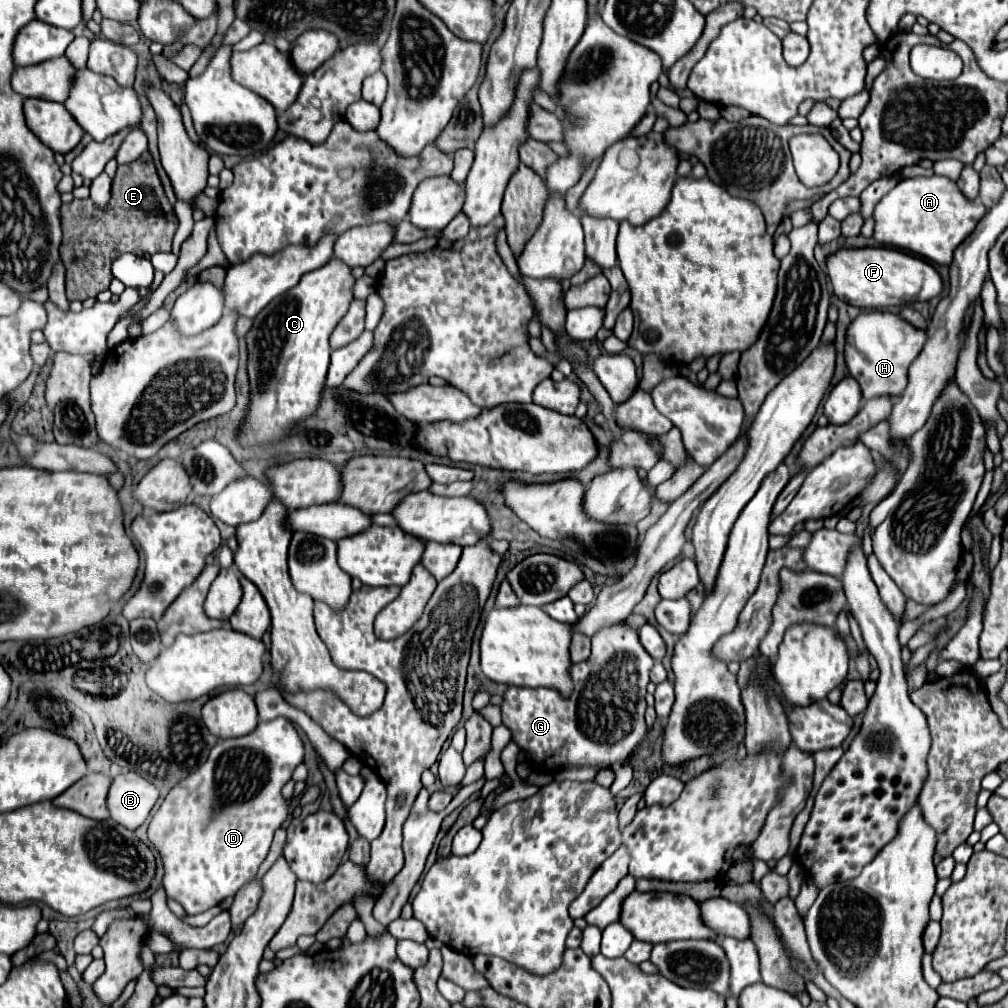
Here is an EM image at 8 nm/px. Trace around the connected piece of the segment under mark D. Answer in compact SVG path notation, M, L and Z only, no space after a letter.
M286 717L260 721L258 727L244 737L218 739L208 761L168 793L148 827L148 839L160 851L164 861L163 887L168 898L175 899L186 913L194 915L218 905L256 877L258 867L268 855L276 829L290 817L290 805L282 797L282 787L292 779L294 769L302 761L304 741Z

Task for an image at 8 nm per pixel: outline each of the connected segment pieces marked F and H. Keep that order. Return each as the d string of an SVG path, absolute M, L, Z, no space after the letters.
M864 247L864 249L840 249L826 261L832 291L840 301L854 307L888 309L904 307L918 301L930 301L938 297L944 289L938 271L908 253L886 249L886 247Z
M890 311L860 313L846 331L846 365L850 375L862 389L862 399L872 397L900 397L908 383L908 367L926 345L926 331L914 329L900 315Z

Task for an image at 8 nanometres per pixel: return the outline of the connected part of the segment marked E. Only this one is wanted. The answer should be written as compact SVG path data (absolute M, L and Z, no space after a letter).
M146 151L140 161L134 161L132 165L118 167L118 173L112 181L112 199L106 209L96 209L90 199L74 199L68 205L62 205L60 209L62 219L62 257L66 265L66 295L70 301L78 299L84 301L88 297L96 297L100 291L108 289L108 265L110 265L110 253L156 253L156 251L170 251L172 249L172 237L178 229L178 217L168 203L168 197L164 193L164 187L160 183L160 177L154 167L152 155Z

